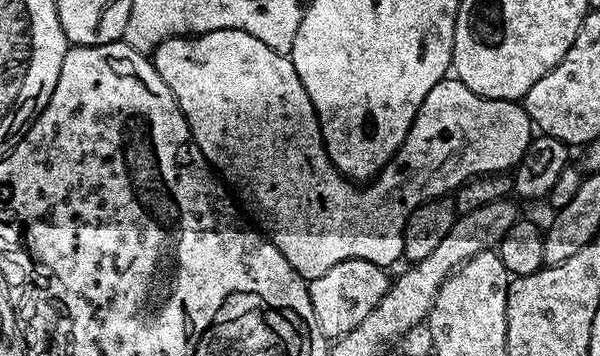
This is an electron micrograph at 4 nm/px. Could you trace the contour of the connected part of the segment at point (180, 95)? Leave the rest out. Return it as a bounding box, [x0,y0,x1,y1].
[150,29,534,282]

